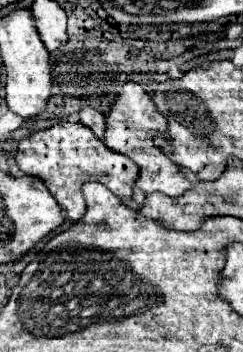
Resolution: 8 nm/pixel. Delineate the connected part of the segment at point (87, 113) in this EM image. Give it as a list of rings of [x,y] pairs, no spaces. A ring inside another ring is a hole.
[[[84,106],[80,110],[80,122],[84,126],[88,126],[96,134],[96,138],[102,140],[102,136],[104,136],[104,114],[102,112],[98,112],[92,106]]]

